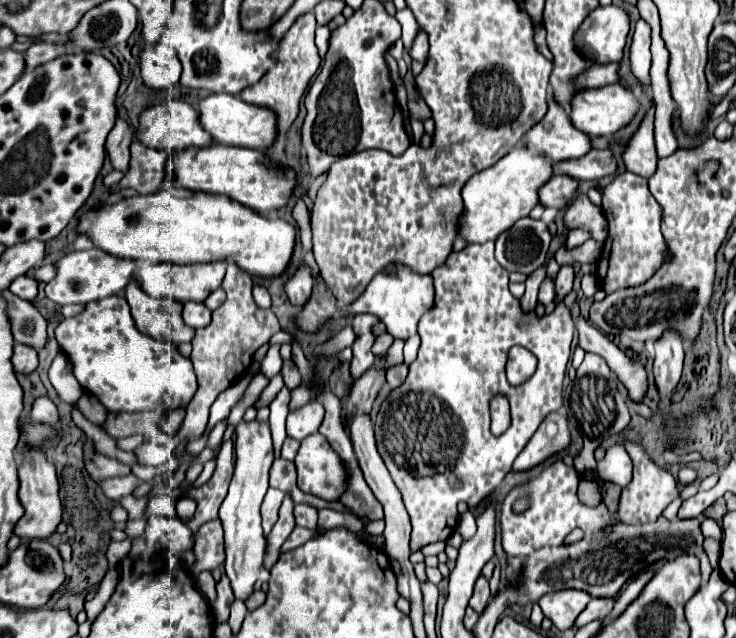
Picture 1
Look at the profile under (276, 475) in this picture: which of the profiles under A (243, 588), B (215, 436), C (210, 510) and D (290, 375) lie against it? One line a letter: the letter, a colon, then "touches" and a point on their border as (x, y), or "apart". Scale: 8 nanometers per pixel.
A: touches (269, 472)
B: apart
C: apart
D: apart

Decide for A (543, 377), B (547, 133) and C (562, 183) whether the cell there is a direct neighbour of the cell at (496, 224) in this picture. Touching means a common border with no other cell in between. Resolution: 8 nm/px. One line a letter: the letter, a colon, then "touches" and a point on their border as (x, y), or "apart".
A: touches (480, 243)
B: touches (536, 154)
C: touches (540, 187)

